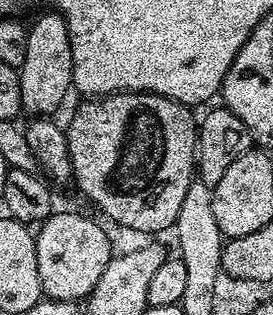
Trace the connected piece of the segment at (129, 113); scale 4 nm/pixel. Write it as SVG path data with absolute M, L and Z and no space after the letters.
M107 93L101 97L83 100L83 105L74 113L70 125L65 126L68 139L68 155L72 159L72 171L74 172L73 184L78 184L78 189L103 213L111 217L118 225L131 229L134 233L162 233L171 228L175 219L180 215L180 203L184 203L184 194L188 192L191 181L196 177L196 146L198 134L196 132L196 117L193 117L187 106L179 101L173 101L167 97L161 97L155 93Z

